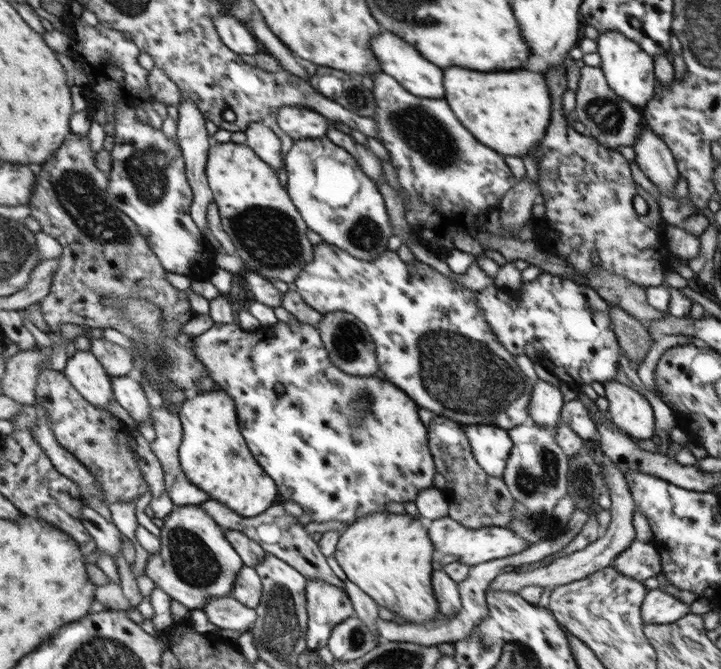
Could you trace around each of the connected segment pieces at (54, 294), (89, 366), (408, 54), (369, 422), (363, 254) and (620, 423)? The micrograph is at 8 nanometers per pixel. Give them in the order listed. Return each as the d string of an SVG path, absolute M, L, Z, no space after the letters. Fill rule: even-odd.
M70 134L64 142L64 146L60 146L60 154L56 154L51 161L46 162L44 166L40 166L40 172L36 172L35 175L35 190L33 186L33 193L29 198L28 205L30 205L30 210L32 210L31 215L40 222L41 231L47 235L53 236L58 240L62 245L62 254L59 256L60 266L57 268L56 272L53 274L53 279L51 280L51 289L50 293L43 299L41 304L42 312L45 314L45 320L48 320L49 327L52 332L58 332L60 330L61 324L80 324L80 326L89 326L89 328L101 328L106 329L107 331L114 329L118 332L124 334L132 341L139 342L141 340L141 332L136 331L134 326L127 321L126 317L120 317L118 313L112 313L114 308L109 307L103 303L103 298L108 299L144 299L148 300L148 303L152 303L154 306L157 306L161 310L161 316L163 316L163 334L168 336L164 338L165 344L169 344L172 341L172 338L175 338L183 326L195 315L195 312L190 307L190 302L188 299L188 291L179 290L170 284L166 280L166 270L162 266L162 263L159 261L159 258L152 252L148 241L144 238L144 235L140 234L138 227L126 214L121 210L116 208L115 202L111 194L108 192L109 177L103 173L98 167L96 167L95 154L91 151L90 141L87 136L78 136L77 134Z
M76 351L68 357L63 373L86 401L110 412L109 400L113 398L111 376L92 351Z
M382 32L372 40L372 50L380 62L381 71L394 78L410 94L420 98L442 98L444 86L442 86L442 70L438 66L432 66L426 58L420 56L420 52L406 44L402 38L398 38L392 32Z
M278 322L269 326L260 326L253 331L245 331L239 325L235 323L215 323L209 330L205 331L203 334L200 334L196 337L196 340L191 344L191 349L195 352L198 360L201 360L201 363L207 368L208 376L220 386L220 389L223 390L230 398L234 399L235 409L238 417L238 426L240 432L243 434L245 441L247 442L248 448L251 450L251 453L254 455L256 462L265 470L265 473L274 480L275 485L277 486L277 491L280 495L280 500L288 501L292 500L292 502L298 503L300 507L304 510L304 514L308 514L311 516L311 522L314 523L326 523L328 521L339 521L346 525L352 525L356 523L358 518L364 517L364 515L370 515L372 513L385 512L386 505L391 502L404 503L404 502L413 502L418 497L418 494L421 490L434 487L434 474L436 474L437 469L435 468L435 462L433 461L433 456L431 450L429 449L429 440L428 440L428 431L426 425L422 423L422 420L418 418L418 405L416 402L412 402L412 398L408 398L406 394L404 394L403 390L400 388L396 388L396 386L392 386L390 381L386 382L386 380L381 379L379 377L372 376L352 376L351 374L346 374L343 370L340 370L339 367L334 366L332 361L329 359L328 351L325 349L323 340L319 335L319 331L316 326L309 325L308 323L292 323L292 325L288 325L288 323ZM276 384L284 384L284 394L276 394L274 392L274 386Z
M326 136L296 139L284 159L288 194L310 230L320 234L329 245L364 260L375 260L387 249L393 232L385 200L376 182L360 170L346 150Z
M616 380L603 383L611 422L633 438L651 439L656 434L655 416L650 401L630 386Z

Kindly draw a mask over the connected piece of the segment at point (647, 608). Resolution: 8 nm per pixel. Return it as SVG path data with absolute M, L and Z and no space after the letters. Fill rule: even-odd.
M660 589L647 591L641 604L641 617L645 624L665 625L676 622L690 613L689 605Z

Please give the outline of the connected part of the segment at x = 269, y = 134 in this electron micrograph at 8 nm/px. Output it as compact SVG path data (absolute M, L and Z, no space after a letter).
M261 121L251 122L245 130L248 146L262 161L266 162L277 173L282 168L282 146L280 138Z

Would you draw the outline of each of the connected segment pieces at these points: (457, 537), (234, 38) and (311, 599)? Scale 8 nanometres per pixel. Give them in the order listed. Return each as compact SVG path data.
M452 516L433 521L428 528L428 535L433 547L440 552L458 557L458 562L474 566L482 562L490 562L498 558L512 557L528 548L528 542L518 538L508 527L483 527L478 530L468 529L453 520Z
M214 14L212 23L222 43L238 55L256 56L258 54L258 42L250 32L247 24L242 24L238 19L228 14Z
M316 579L307 580L306 598L309 616L306 647L308 650L318 652L319 649L327 647L328 640L335 626L344 622L347 618L354 616L353 604L346 590L338 586L332 586L330 582Z

